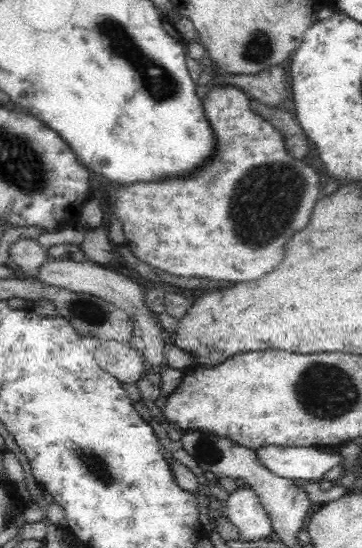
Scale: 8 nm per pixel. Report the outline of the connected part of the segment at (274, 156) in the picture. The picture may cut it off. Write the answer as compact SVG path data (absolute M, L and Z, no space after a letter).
M213 84L211 90L202 91L201 100L204 106L205 117L209 120L210 126L213 127L214 136L217 139L216 153L200 170L197 170L192 177L165 178L164 181L153 182L152 185L142 185L142 182L134 183L128 186L120 187L116 191L116 207L115 214L122 223L125 239L123 245L127 247L139 260L146 262L148 266L156 269L166 270L172 275L182 277L208 277L214 280L230 280L234 283L242 283L246 280L258 279L258 275L264 275L266 271L270 271L270 267L274 267L274 263L278 263L278 259L282 259L283 245L294 235L294 232L300 231L310 219L315 203L319 200L320 193L320 175L317 168L312 169L306 163L298 161L288 154L286 144L284 144L284 136L280 134L277 128L272 127L270 123L264 121L260 115L256 115L250 109L248 103L248 95L242 90L234 86L222 86Z

